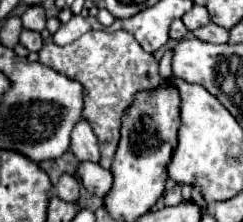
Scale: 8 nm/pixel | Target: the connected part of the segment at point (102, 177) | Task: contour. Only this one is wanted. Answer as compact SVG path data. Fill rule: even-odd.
M85 161L79 165L79 175L83 179L83 185L87 191L91 191L97 197L105 197L113 187L113 175L109 169L99 167L97 163Z

